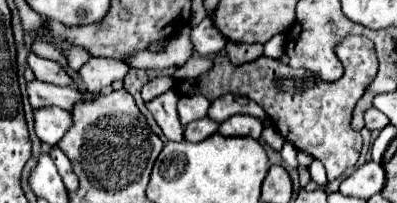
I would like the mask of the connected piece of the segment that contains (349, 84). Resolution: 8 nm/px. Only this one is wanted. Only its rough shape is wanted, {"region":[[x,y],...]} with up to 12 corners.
{"region":[[345,36],[337,82],[267,56],[225,54],[179,94],[255,100],[331,182],[359,160],[351,112],[379,68]]}

